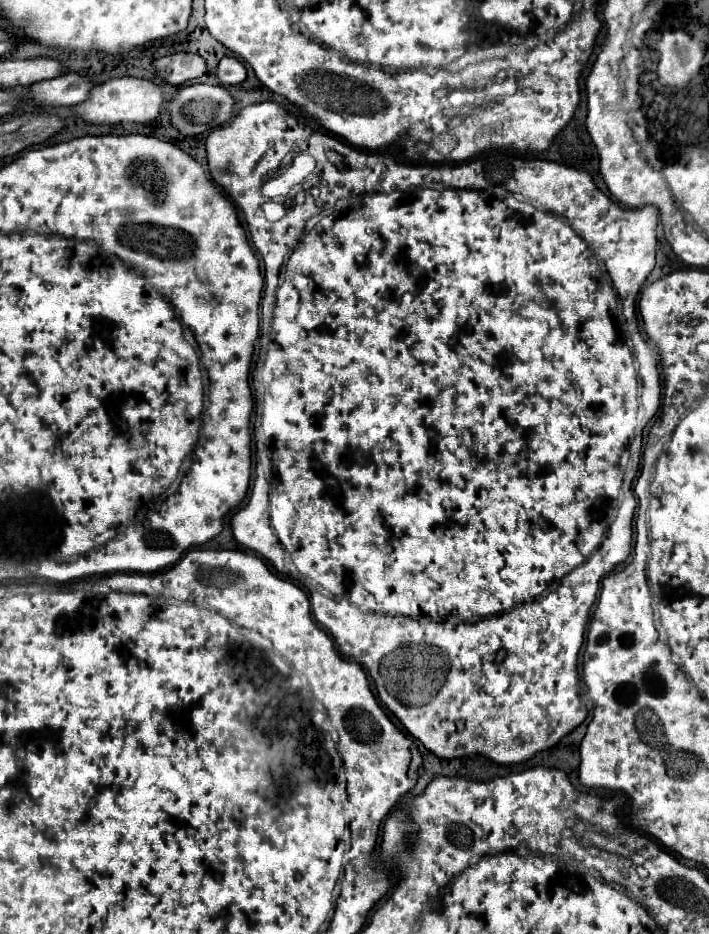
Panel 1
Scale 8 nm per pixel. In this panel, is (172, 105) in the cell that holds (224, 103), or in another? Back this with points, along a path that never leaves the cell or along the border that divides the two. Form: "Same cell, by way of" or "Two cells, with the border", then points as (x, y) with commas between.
Same cell, by way of (195, 93)

